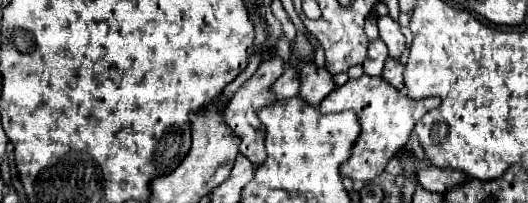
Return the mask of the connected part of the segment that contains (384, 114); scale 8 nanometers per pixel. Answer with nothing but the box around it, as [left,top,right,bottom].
[322,75,440,181]

